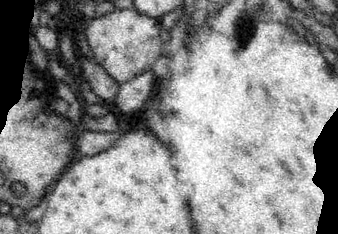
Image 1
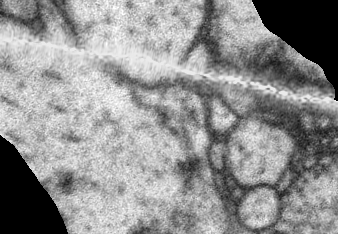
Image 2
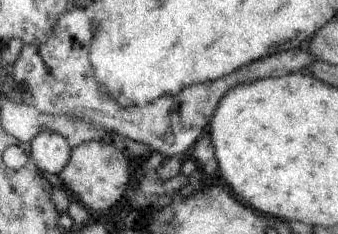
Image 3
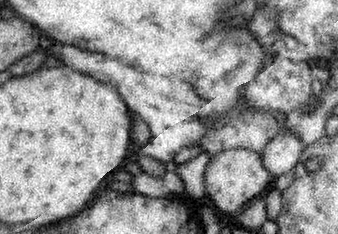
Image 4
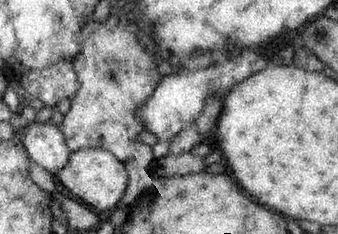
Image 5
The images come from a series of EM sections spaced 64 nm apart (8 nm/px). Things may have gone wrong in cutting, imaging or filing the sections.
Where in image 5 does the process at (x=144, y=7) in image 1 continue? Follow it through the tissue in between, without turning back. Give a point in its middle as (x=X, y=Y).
(x=47, y=144)

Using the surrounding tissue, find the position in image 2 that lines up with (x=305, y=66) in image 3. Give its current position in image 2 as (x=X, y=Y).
(x=57, y=17)

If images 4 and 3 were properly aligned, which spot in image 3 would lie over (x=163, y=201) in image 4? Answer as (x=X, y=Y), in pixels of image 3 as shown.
(x=165, y=194)

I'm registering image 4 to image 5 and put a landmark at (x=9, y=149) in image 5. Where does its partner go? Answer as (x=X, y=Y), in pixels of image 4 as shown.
(x=323, y=148)

